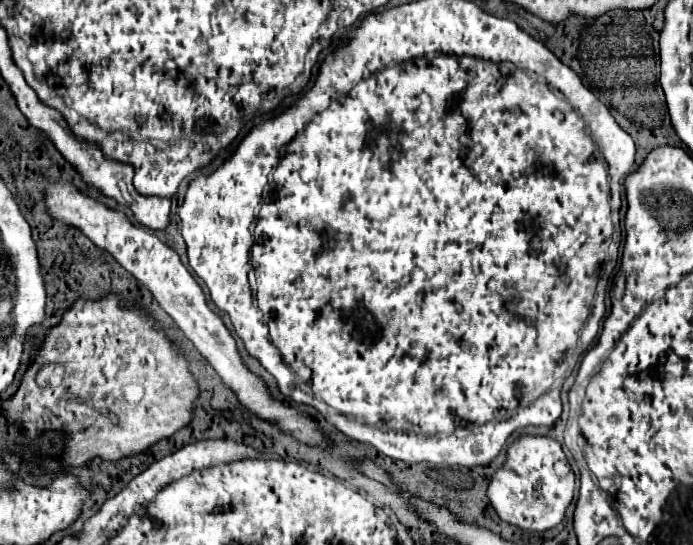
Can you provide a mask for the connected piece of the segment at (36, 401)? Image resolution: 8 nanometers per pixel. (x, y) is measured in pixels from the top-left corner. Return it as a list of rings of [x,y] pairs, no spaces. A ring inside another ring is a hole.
[[[106,296],[98,302],[78,300],[64,314],[62,322],[48,332],[46,342],[40,346],[38,356],[26,370],[18,392],[2,404],[2,410],[8,420],[20,422],[30,438],[36,438],[46,428],[66,430],[70,436],[66,442],[64,460],[74,466],[82,466],[94,456],[116,462],[122,456],[146,450],[160,438],[172,436],[190,422],[196,396],[198,388],[188,372],[188,362],[178,350],[172,348],[164,332],[152,328],[152,320],[142,312],[142,308],[126,308],[118,296]],[[46,364],[62,366],[60,386],[36,384],[36,374]]]

